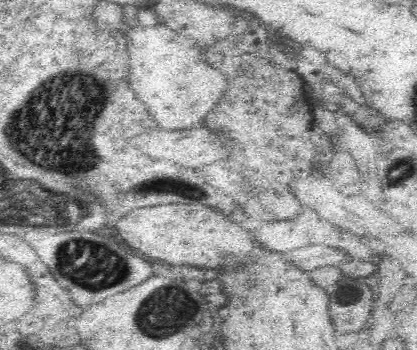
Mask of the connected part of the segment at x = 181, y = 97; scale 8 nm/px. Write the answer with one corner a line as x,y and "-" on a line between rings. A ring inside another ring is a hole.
134,17
130,18
126,24
137,24
141,28
137,32
133,32
131,26
124,26
123,28
131,30
131,34
127,34
129,38
123,38
123,40
131,40
129,56
131,56
131,70
133,70
133,78
131,78
133,88
137,92
137,96
145,102
147,110
153,114
159,128
163,128
163,130
189,128
195,122
199,122
199,118
203,118
225,96
225,90
227,90
225,74
221,74
217,68
213,68
203,58
203,54
195,46
196,42
191,38
185,38
178,33
169,34
170,31
164,28
144,27

